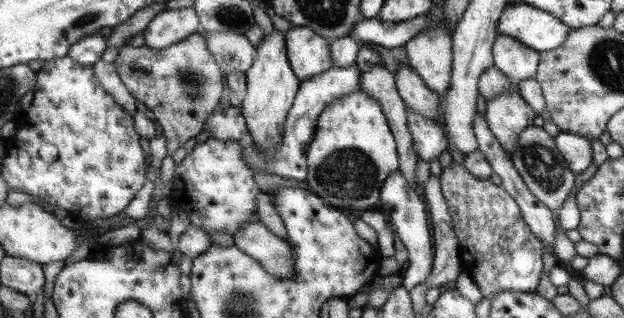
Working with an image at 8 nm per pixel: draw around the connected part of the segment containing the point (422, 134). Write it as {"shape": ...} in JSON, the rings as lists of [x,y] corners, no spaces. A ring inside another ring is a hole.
{"shape":[[[406,109],[406,127],[418,159],[429,163],[447,149],[447,138],[434,121]]]}

